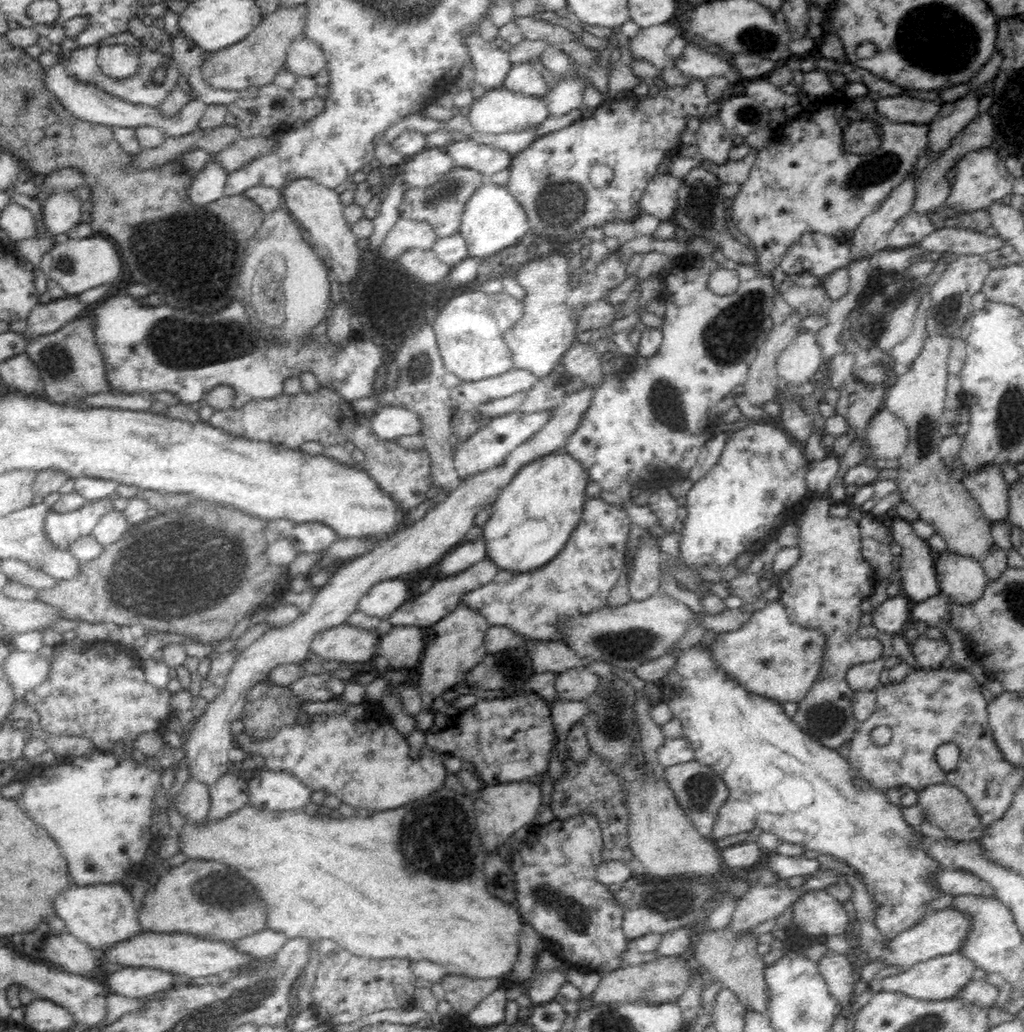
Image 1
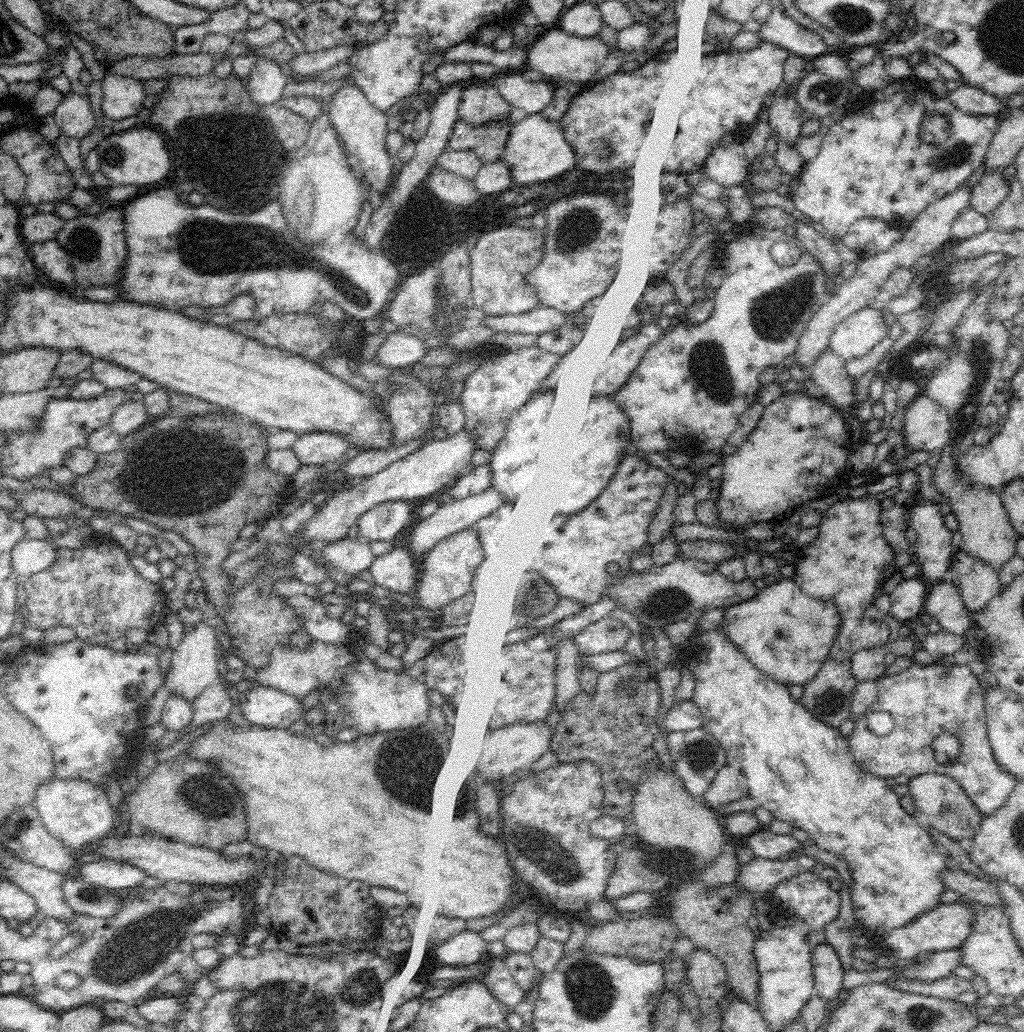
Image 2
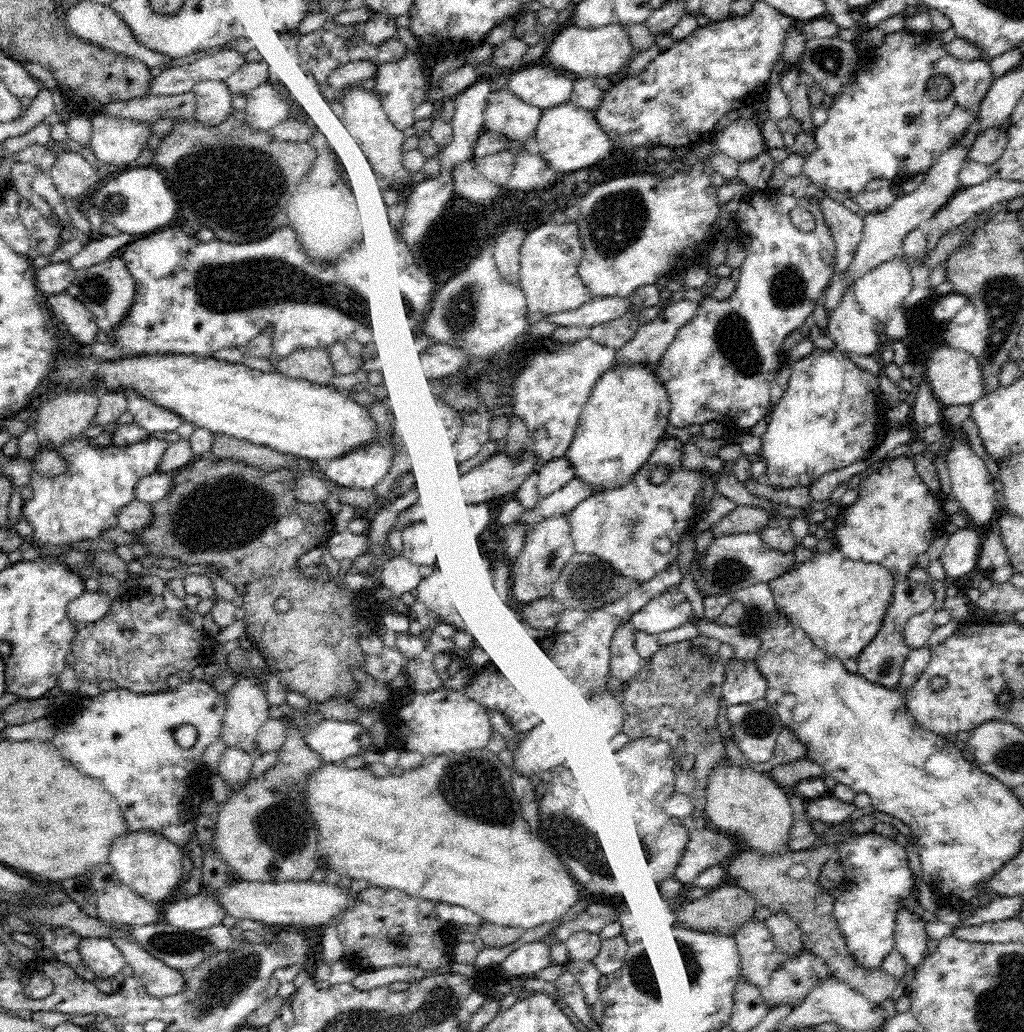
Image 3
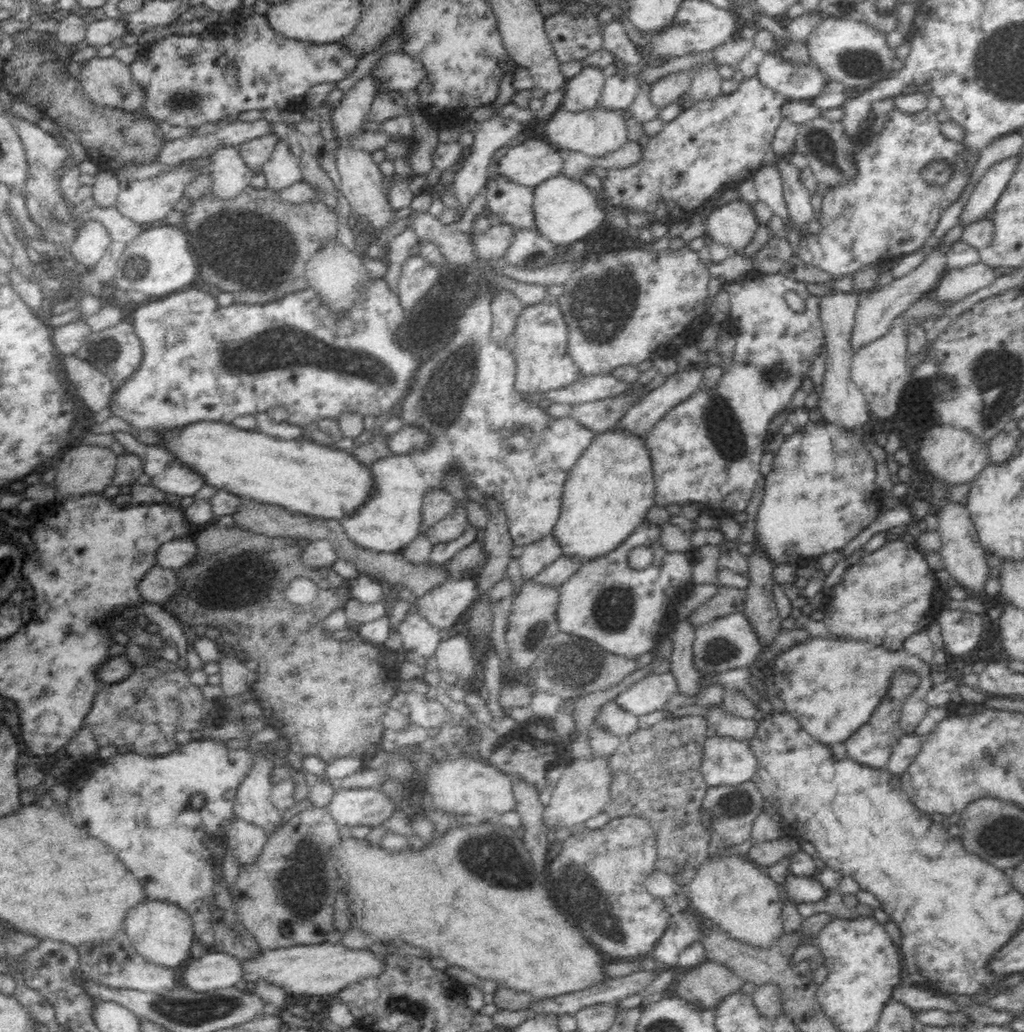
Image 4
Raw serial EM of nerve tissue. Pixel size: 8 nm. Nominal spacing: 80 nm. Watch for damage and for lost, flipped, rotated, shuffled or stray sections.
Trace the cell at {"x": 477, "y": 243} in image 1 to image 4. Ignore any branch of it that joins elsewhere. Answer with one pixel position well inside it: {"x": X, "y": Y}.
{"x": 566, "y": 213}

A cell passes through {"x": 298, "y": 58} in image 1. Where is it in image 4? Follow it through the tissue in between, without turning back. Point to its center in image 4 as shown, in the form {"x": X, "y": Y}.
{"x": 396, "y": 72}

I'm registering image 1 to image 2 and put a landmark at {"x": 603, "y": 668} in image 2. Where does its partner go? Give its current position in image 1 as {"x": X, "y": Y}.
{"x": 588, "y": 712}

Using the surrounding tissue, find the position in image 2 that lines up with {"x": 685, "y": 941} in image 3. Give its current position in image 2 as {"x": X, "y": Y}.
{"x": 603, "y": 959}

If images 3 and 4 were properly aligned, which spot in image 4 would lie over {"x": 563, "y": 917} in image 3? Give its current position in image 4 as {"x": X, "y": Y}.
{"x": 574, "y": 985}

